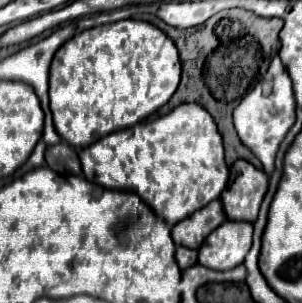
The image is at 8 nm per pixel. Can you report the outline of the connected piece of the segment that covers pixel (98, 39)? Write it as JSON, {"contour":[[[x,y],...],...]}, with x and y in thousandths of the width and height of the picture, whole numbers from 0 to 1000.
{"contour":[[[414,63],[308,89],[235,122],[175,188],[162,241],[162,333],[182,432],[242,485],[288,485],[334,452],[434,419],[546,347],[586,300],[599,261],[599,201],[579,142],[513,83],[454,63]]]}

